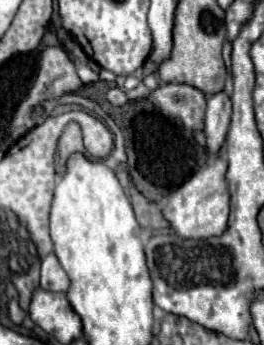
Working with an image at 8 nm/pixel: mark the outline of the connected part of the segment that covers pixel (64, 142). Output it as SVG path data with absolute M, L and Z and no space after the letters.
M73 122L65 128L63 132L63 138L59 140L59 150L57 150L57 174L63 176L65 172L65 164L67 164L67 158L75 152L85 152L83 148L83 140L81 140L81 128Z

